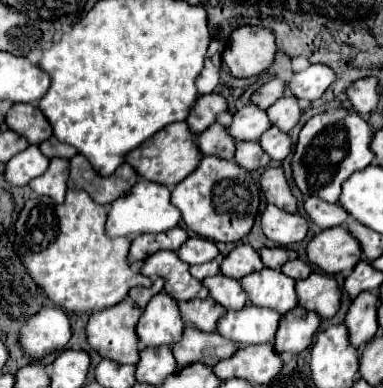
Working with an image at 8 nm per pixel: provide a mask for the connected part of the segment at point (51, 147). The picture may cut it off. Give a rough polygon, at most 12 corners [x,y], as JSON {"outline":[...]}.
{"outline":[[57,137],[39,145],[49,159],[77,155],[77,149],[63,145]]}

